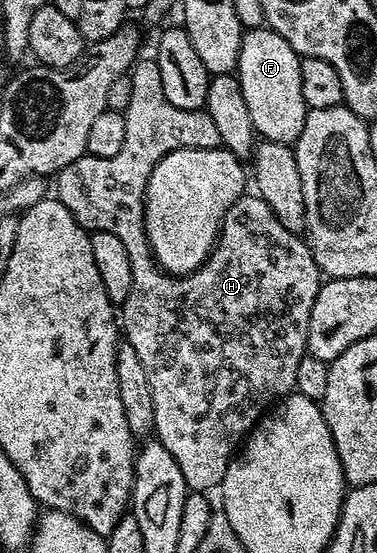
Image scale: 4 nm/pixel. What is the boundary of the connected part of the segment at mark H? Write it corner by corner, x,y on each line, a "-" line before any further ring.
143,56
131,67
131,79
133,80
133,92
129,99
129,108
125,111
125,145
121,147
121,152
117,156
108,158
93,158
84,156
73,160
64,170
59,171
53,178
53,194
59,199
69,212
88,232
100,230
101,232
113,232
121,244
125,244
125,249
129,252
129,264
133,267
133,288
129,292
129,300
125,300
121,307
121,334
129,344
133,344
141,364
145,367
145,372
149,375
149,388
153,392
153,412
155,413
154,437
165,448
169,448
169,456
177,460
177,468
181,468
181,476
185,476
185,484
191,492
211,492
211,489
222,487
223,477
229,468
232,458
244,445
245,439
254,430
256,422
268,413
269,408
275,403
286,398
288,394
295,390
297,380
297,364
301,364
303,355
307,353
307,337
309,336
309,316
313,312
313,300
317,300
317,292
321,285
321,275
319,265
313,260
313,252
306,241
298,234
291,234
289,228
281,225
281,220
273,216
273,208
265,204
265,200
258,196
244,196
225,212
223,228
219,232
219,240
212,248
210,256
194,270
192,274
176,276
167,273
159,267
151,252
151,245
145,232
145,196
147,195
147,185
149,176
153,176
153,168
169,152
174,150
213,150
220,145
217,136
217,127
213,125
213,120
205,116
203,110
178,110
165,100
165,88
161,88
161,68
154,57

